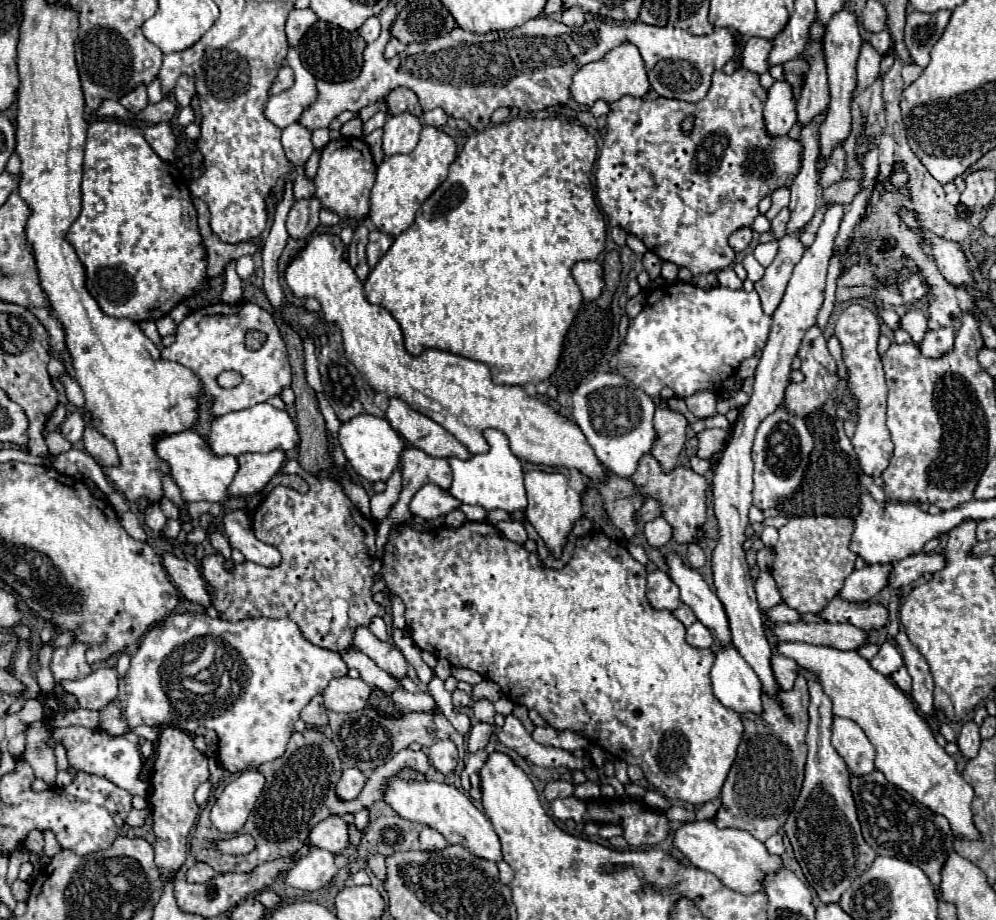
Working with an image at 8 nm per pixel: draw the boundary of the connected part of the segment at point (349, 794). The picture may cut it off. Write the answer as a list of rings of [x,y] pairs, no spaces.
[[[346,769],[336,785],[336,795],[340,801],[352,801],[360,795],[362,787],[366,783],[366,777],[358,769]]]

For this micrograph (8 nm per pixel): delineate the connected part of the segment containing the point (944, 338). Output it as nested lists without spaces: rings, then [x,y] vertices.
[[[938,327],[938,329],[928,329],[924,339],[920,341],[920,353],[924,357],[940,357],[948,347],[954,343],[954,329],[952,327]]]

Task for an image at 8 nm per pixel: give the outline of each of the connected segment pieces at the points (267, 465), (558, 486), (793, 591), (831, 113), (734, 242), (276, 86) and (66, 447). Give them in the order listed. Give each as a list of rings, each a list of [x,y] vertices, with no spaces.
[[[282,451],[246,453],[238,457],[238,471],[228,487],[230,497],[248,497],[260,493],[284,463]]]
[[[532,469],[524,475],[524,485],[526,485],[526,495],[528,495],[528,507],[526,507],[526,519],[532,523],[532,527],[538,531],[542,541],[548,545],[548,549],[554,555],[560,555],[566,535],[572,529],[574,521],[582,515],[580,509],[580,495],[570,489],[566,475],[558,471],[540,471]]]
[[[828,515],[792,517],[778,529],[780,537],[774,545],[772,577],[776,587],[792,609],[798,613],[818,613],[830,599],[834,599],[844,579],[854,571],[856,555],[848,549],[852,535],[852,519]]]
[[[840,11],[836,13],[824,35],[824,57],[826,57],[826,69],[828,69],[828,87],[830,87],[830,105],[826,119],[820,123],[820,157],[822,161],[828,161],[832,151],[840,147],[846,137],[852,131],[852,115],[850,115],[850,103],[852,103],[852,93],[856,89],[856,61],[860,55],[862,47],[862,37],[858,31],[856,17],[850,11]]]
[[[744,227],[744,229],[736,231],[736,233],[732,233],[730,239],[728,239],[730,247],[734,249],[734,253],[744,251],[744,249],[750,245],[750,241],[752,241],[752,229],[748,229],[748,227]]]
[[[284,65],[284,67],[280,67],[280,71],[278,71],[278,75],[276,75],[276,81],[272,83],[272,87],[270,87],[268,93],[276,95],[276,93],[280,93],[280,91],[286,91],[288,87],[292,87],[292,83],[294,83],[292,69],[290,69],[288,65]]]
[[[56,429],[56,431],[50,431],[50,433],[46,435],[46,445],[48,445],[48,451],[54,453],[54,455],[60,455],[60,453],[64,453],[64,451],[70,451],[70,447],[72,447],[72,443],[68,443],[68,441],[60,435],[58,429]]]

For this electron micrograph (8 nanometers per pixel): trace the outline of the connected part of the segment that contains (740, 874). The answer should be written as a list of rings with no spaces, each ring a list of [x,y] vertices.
[[[686,821],[674,831],[674,847],[698,869],[714,873],[726,887],[752,893],[762,891],[762,875],[782,867],[780,857],[766,851],[764,843],[740,829],[720,829],[714,821]]]

